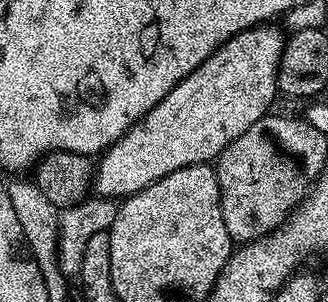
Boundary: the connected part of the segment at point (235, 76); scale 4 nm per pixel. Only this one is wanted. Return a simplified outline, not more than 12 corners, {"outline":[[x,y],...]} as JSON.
{"outline":[[286,36],[230,38],[99,157],[97,197],[215,161],[273,111]]}

